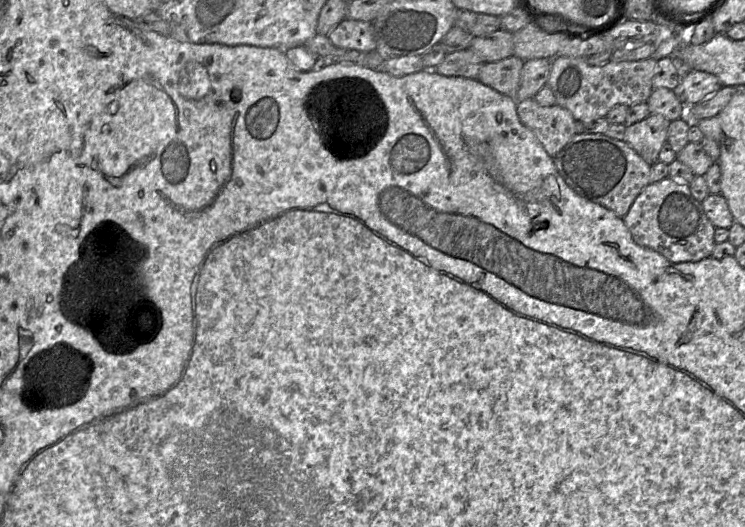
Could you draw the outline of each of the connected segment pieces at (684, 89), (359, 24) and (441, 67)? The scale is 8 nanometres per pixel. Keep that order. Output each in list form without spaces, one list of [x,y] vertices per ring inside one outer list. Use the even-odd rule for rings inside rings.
[[[692,70],[683,74],[678,87],[673,90],[688,108],[717,92],[722,87],[713,74]]]
[[[345,18],[331,30],[327,37],[338,48],[360,52],[376,50],[372,22]]]
[[[468,48],[447,54],[436,67],[436,72],[444,76],[476,79],[483,64],[483,59]]]

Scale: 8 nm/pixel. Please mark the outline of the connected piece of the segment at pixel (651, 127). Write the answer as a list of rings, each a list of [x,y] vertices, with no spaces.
[[[650,114],[642,121],[627,126],[624,141],[644,161],[653,165],[659,161],[660,150],[667,141],[670,122],[659,114]]]

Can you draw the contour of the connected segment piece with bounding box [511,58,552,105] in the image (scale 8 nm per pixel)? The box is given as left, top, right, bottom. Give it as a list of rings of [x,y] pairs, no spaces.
[[[537,58],[526,60],[524,62],[519,89],[513,100],[517,103],[533,98],[539,90],[547,85],[552,60],[546,58]]]

